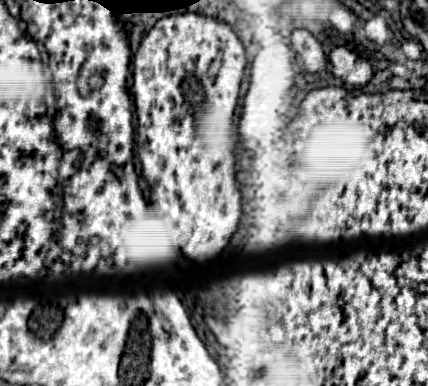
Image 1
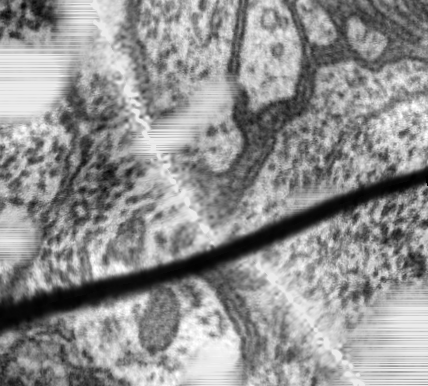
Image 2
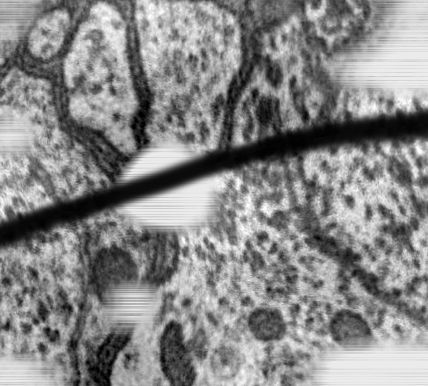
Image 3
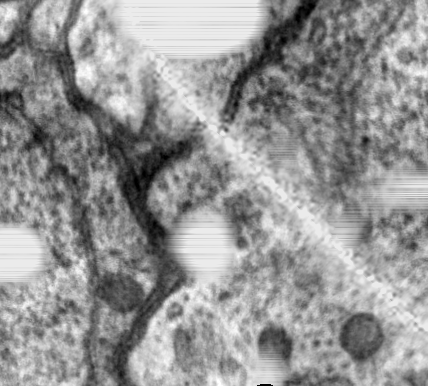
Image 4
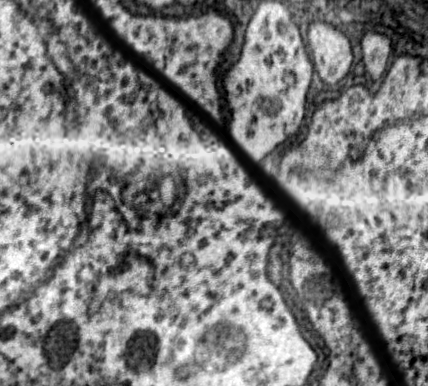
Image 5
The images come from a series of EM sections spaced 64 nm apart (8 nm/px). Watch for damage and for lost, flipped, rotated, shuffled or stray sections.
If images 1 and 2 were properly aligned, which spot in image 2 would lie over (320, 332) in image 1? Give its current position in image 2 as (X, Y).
(339, 304)

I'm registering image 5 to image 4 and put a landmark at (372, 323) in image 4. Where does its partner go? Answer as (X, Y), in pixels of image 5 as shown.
(54, 327)

